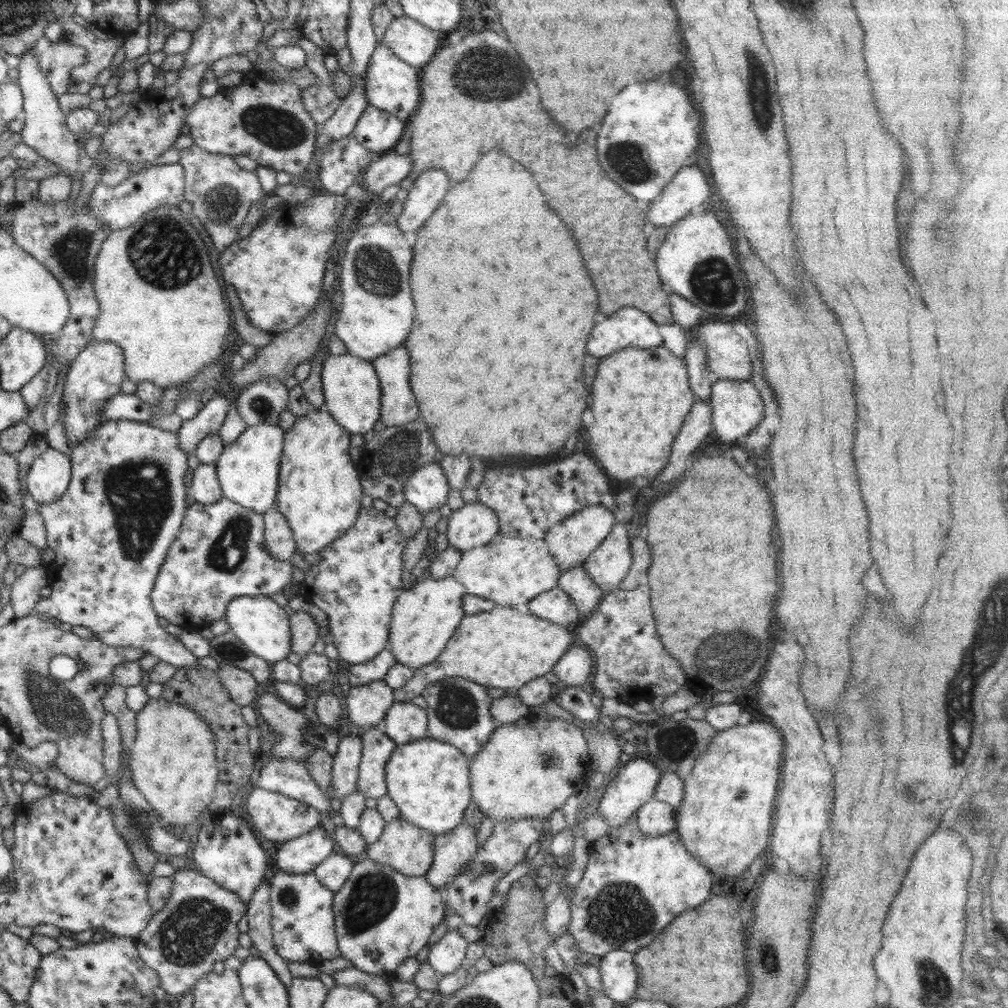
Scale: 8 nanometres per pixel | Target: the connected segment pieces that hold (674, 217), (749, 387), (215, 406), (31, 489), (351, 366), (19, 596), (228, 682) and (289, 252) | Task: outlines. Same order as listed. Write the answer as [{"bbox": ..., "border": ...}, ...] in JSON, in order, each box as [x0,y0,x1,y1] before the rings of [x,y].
[{"bbox":[644,162,710,226],"border":[[[691,162],[684,164],[662,189],[662,192],[644,205],[645,218],[656,226],[671,226],[710,204],[710,184],[702,170]]]},{"bbox":[709,379,764,444],"border":[[[718,379],[711,384],[709,403],[713,410],[713,430],[720,440],[740,444],[743,438],[760,424],[764,416],[764,402],[760,398],[758,389],[750,380]]]},{"bbox":[177,392,234,453],"border":[[[215,392],[194,418],[182,421],[177,432],[180,449],[184,453],[194,453],[203,438],[218,432],[232,404],[234,402],[230,402],[225,395]]]},{"bbox":[26,446,71,504],"border":[[[49,446],[30,466],[26,476],[27,493],[39,504],[58,501],[70,485],[71,466],[71,460],[66,455]]]},{"bbox":[321,353,381,435],"border":[[[350,353],[326,355],[321,370],[324,408],[350,434],[364,435],[380,418],[381,388],[371,361]]]},{"bbox":[10,564,48,619],"border":[[[40,564],[27,568],[26,571],[14,581],[10,604],[13,612],[11,617],[19,619],[30,616],[35,612],[36,604],[41,601],[40,590],[48,585],[47,567]]]},{"bbox":[217,664,262,707],"border":[[[219,664],[217,675],[226,687],[229,697],[242,707],[250,706],[257,694],[262,692],[259,682],[250,673],[232,664]]]},{"bbox":[218,190,359,335],"border":[[[324,190],[313,191],[315,191],[313,197],[303,204],[286,204],[286,224],[289,226],[287,230],[264,228],[264,222],[261,220],[249,236],[244,238],[238,236],[236,241],[229,244],[218,260],[222,280],[235,288],[249,321],[274,335],[294,328],[313,312],[321,300],[328,251],[336,240],[336,220],[340,220],[344,215],[350,216],[359,205],[351,202],[345,195],[330,195]]]}]

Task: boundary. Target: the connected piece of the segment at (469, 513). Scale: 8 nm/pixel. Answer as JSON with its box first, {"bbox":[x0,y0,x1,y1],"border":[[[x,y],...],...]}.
{"bbox":[448,502,500,553],"border":[[[480,502],[452,510],[448,520],[449,546],[461,553],[490,542],[500,532],[496,513]]]}

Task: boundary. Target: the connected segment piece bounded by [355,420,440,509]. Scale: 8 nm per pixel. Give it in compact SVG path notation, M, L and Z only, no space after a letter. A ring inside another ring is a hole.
M422 420L386 427L374 436L371 442L366 443L364 448L360 461L355 465L363 495L368 495L373 500L382 500L396 509L406 503L403 490L410 476L440 456L438 447Z

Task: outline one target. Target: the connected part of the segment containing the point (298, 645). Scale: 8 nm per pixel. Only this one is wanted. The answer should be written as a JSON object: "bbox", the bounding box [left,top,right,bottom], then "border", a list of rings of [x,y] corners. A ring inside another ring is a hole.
{"bbox":[289,611,319,657],"border":[[[289,611],[291,652],[304,657],[313,652],[312,646],[316,642],[319,627],[314,618],[304,611]]]}

